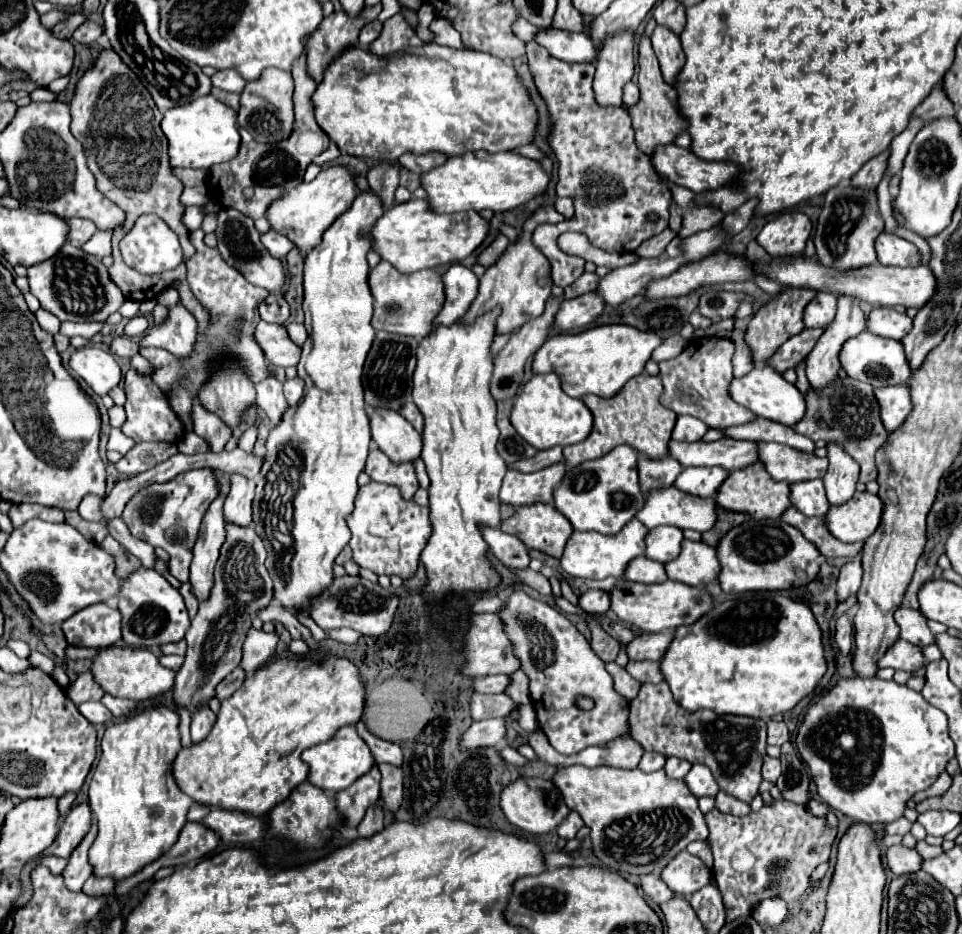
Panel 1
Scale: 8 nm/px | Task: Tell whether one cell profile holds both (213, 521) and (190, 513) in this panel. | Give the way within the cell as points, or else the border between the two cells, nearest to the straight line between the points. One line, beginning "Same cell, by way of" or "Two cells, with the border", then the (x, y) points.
Two cells, with the border (189, 582), (189, 567), (193, 560), (193, 547), (196, 543), (197, 535), (200, 533), (203, 517), (210, 504), (219, 496), (220, 492)

